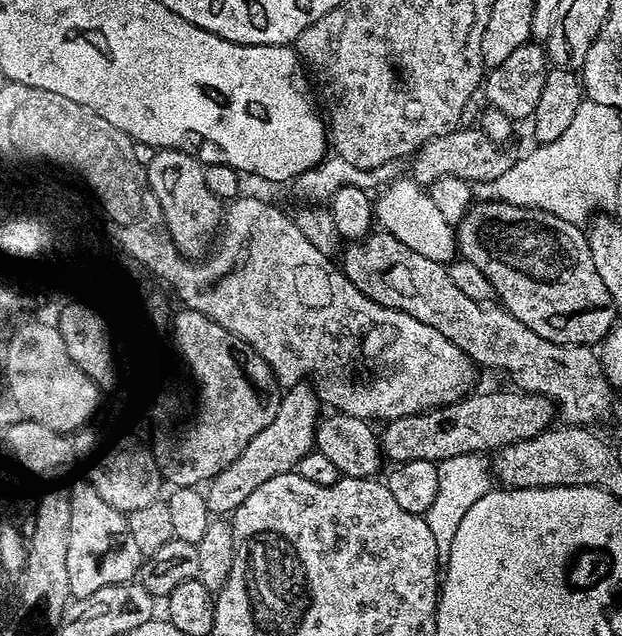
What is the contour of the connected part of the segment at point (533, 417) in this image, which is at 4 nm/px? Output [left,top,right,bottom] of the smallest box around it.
[380,390,556,463]

